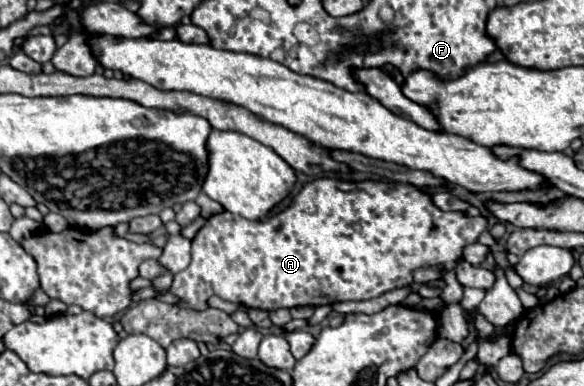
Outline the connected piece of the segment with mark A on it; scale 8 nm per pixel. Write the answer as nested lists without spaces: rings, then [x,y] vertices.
[[[321,177],[321,179],[315,179],[311,183],[307,183],[291,201],[291,205],[265,219],[265,221],[249,221],[245,217],[239,217],[235,213],[229,213],[229,211],[221,211],[221,213],[215,213],[207,219],[207,223],[197,231],[197,235],[193,237],[191,241],[191,263],[185,271],[177,273],[173,277],[173,283],[169,287],[169,293],[173,293],[179,301],[175,303],[177,307],[183,307],[183,309],[197,309],[197,311],[203,311],[203,309],[209,309],[209,297],[211,295],[219,295],[221,299],[225,301],[231,301],[231,303],[241,303],[243,307],[247,309],[263,309],[263,311],[275,311],[275,309],[281,309],[281,307],[305,307],[305,305],[311,305],[311,307],[319,307],[319,305],[327,305],[327,303],[335,303],[335,301],[367,301],[367,299],[373,299],[373,297],[379,297],[387,291],[393,291],[393,289],[401,289],[401,287],[411,287],[413,285],[413,273],[415,269],[421,269],[421,267],[437,267],[437,269],[443,269],[443,271],[453,271],[459,261],[463,259],[463,249],[471,243],[477,243],[479,241],[479,235],[483,231],[487,231],[489,223],[483,215],[479,217],[467,217],[465,213],[461,211],[441,211],[431,195],[411,183],[385,183],[385,181],[341,181],[341,179],[335,179],[335,177]]]

